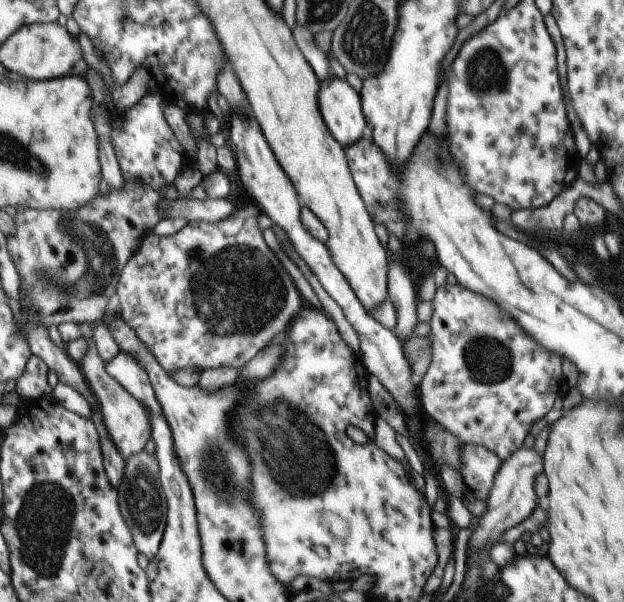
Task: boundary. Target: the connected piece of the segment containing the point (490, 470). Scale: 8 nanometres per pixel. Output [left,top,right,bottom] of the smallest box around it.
[459,444,501,501]

